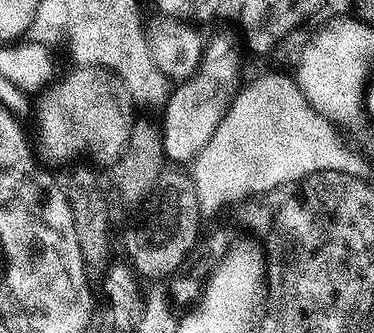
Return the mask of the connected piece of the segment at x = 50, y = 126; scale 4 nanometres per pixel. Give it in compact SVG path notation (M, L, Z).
M75 66L73 70L63 79L62 83L55 82L47 87L41 96L42 104L39 107L37 104L36 115L38 111L38 123L42 126L42 143L54 155L62 155L65 151L74 151L79 143L95 159L95 161L93 160L95 164L113 165L118 162L131 125L136 118L135 104L126 91L126 87L113 71L103 67L80 66Z

